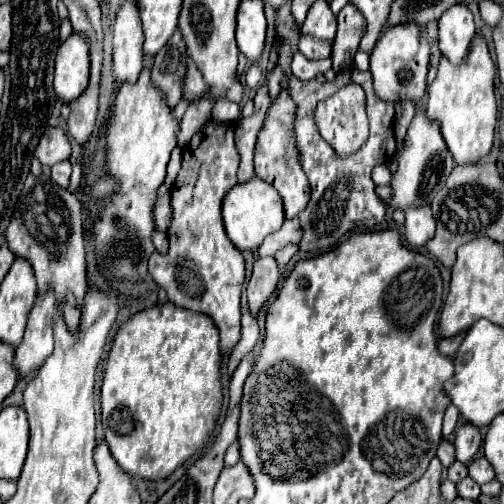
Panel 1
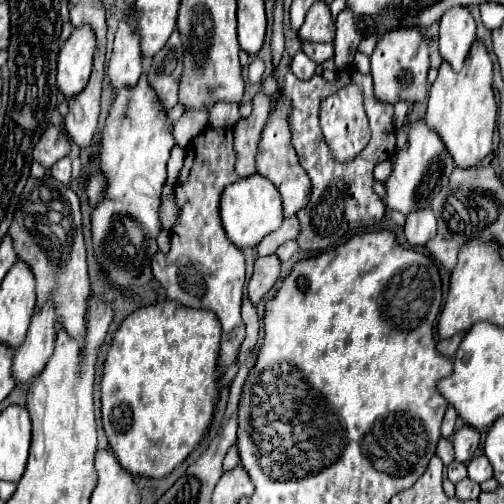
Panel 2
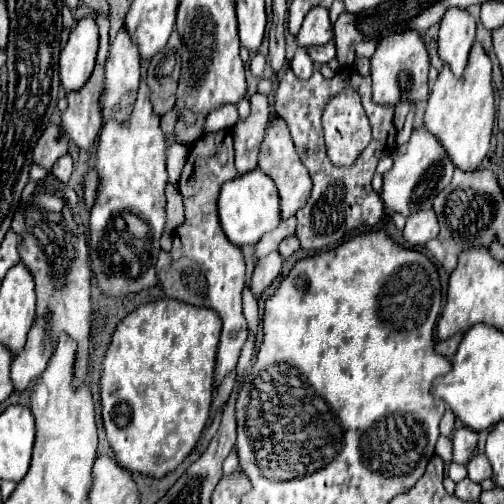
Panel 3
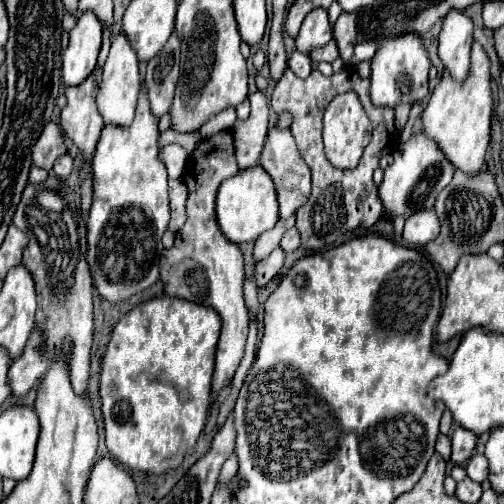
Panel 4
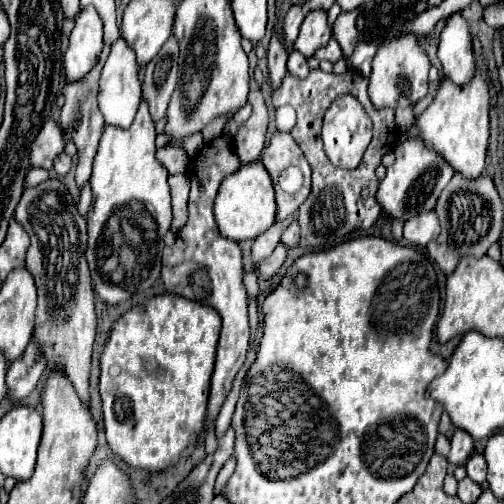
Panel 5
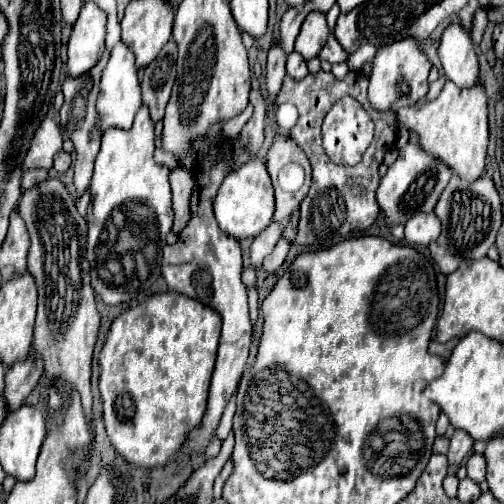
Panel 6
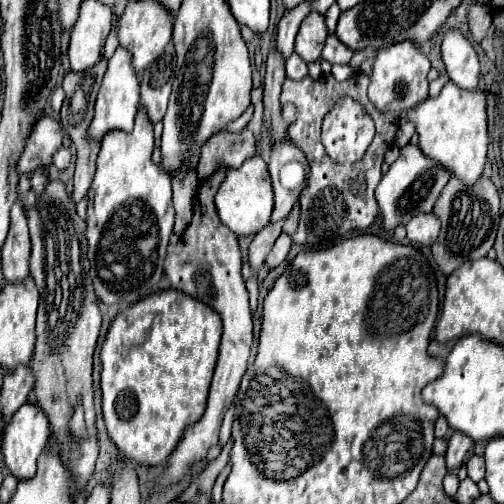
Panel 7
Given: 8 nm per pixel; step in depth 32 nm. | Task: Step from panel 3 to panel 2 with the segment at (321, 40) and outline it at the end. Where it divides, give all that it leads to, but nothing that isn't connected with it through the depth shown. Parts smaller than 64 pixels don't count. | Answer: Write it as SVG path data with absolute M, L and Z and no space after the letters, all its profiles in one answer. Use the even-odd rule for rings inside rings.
M316 2L302 24L302 30L298 30L300 40L312 40L312 42L332 42L336 32L336 22L330 14L330 8L326 2Z

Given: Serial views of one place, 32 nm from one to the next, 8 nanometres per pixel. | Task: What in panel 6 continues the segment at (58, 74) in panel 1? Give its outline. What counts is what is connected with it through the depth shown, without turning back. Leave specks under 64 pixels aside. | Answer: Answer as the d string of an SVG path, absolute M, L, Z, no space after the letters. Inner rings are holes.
M92 2L82 6L82 12L72 28L68 42L68 76L86 74L100 58L104 50L106 14Z

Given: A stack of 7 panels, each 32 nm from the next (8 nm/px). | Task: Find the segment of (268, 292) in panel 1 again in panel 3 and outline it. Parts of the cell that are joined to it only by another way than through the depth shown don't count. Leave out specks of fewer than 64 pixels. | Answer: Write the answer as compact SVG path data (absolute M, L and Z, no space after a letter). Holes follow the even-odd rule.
M272 252L266 258L260 258L256 262L254 276L250 280L250 290L256 298L260 298L260 294L278 278L280 268L282 268L282 258L278 252Z

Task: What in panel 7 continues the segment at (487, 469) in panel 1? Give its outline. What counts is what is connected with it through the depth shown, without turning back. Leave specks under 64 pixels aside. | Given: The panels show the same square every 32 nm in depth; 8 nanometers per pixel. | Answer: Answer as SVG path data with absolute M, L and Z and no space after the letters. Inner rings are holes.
M474 454L468 458L466 462L466 468L468 468L468 476L474 480L474 482L480 482L484 480L484 458Z

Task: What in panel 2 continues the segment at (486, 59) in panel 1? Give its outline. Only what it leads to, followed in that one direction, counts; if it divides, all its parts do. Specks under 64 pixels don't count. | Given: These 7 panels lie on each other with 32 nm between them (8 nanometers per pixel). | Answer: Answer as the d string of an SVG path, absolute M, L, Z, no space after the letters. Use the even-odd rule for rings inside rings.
M474 40L462 70L456 72L454 68L450 68L448 62L442 62L438 78L430 88L428 110L424 118L430 124L430 128L434 128L440 134L456 166L462 168L476 166L492 148L492 136L498 116L498 106L492 88L492 74L494 66L484 42Z

